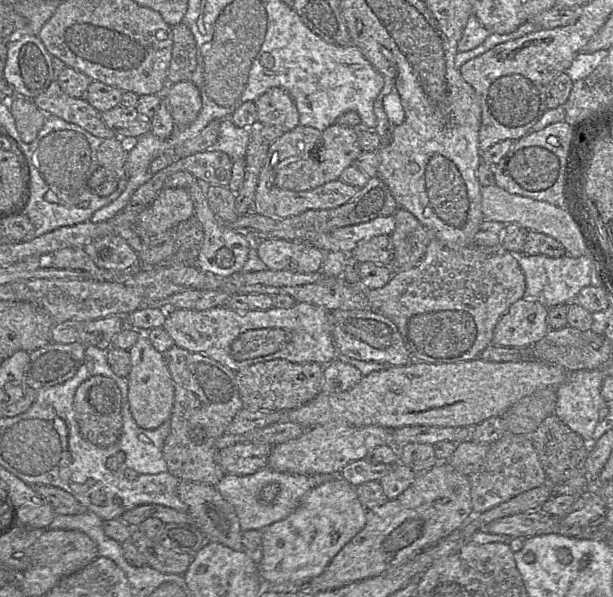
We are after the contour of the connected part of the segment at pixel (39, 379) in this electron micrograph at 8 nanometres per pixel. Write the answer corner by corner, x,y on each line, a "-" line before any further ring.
49,343
30,353
23,386
39,390
72,378
85,360
86,345

